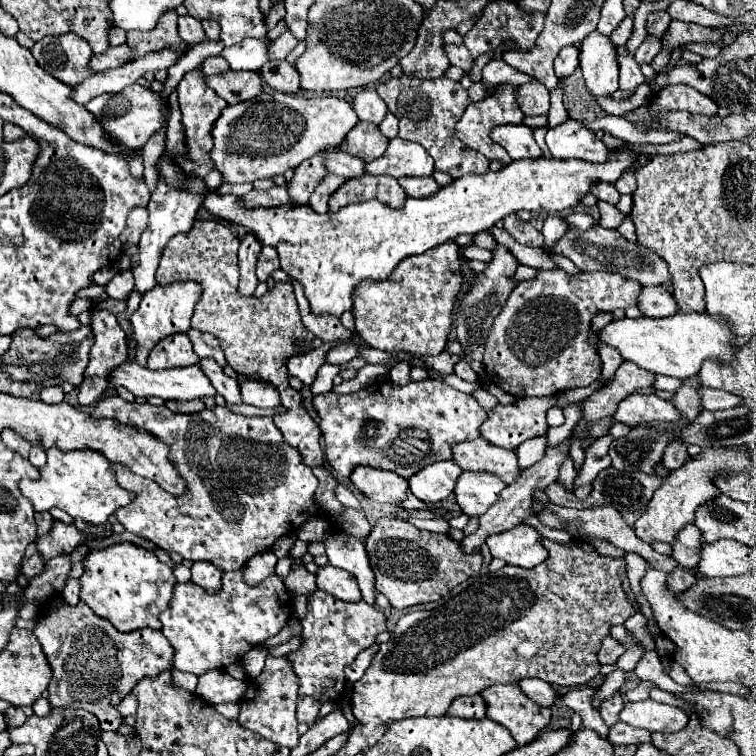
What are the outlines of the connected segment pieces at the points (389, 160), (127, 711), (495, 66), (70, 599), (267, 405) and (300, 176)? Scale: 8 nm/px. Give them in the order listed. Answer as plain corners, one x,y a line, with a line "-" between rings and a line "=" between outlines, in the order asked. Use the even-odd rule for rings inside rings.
391,139
387,151
379,157
367,163
365,173
369,175
391,175
395,179
399,177
425,177
433,171
431,157
423,147
417,143
405,141
405,139
=
131,693
129,697
125,697
125,699
121,701
119,713
121,713
123,717
127,717
127,715
135,715
135,711
137,711
137,697
=
493,59
483,67
483,81
489,85
497,85
497,83
521,85
521,83
531,83
535,79
527,79
527,75
519,75
519,71
515,71
513,67
507,67
503,59
=
67,579
63,591
61,591
61,597
65,603
69,605
77,605
79,603
79,581
77,579
=
245,381
239,387
241,387
243,403
253,405
253,407
261,407
261,409
275,409
275,407
279,407
279,395
277,395
275,387
271,387
269,383
=
321,151
319,155
305,159
295,169
295,175
287,185
287,193
289,193
289,199
293,205
305,205
309,201
311,193
315,191
315,183
327,173
327,169
323,167
323,153
327,153
327,151

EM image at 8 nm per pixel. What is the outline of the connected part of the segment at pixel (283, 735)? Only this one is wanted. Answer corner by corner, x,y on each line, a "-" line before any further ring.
267,655
265,659
265,669
261,671
259,677
247,677
245,679
247,691
239,701
239,717
237,721
251,731
257,731
265,739
283,745
283,747
297,747
299,743
299,733
297,733
297,689
299,689
299,679
285,657
273,657

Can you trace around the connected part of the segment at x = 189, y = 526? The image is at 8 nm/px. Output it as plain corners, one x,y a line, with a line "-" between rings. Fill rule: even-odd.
119,395
105,397
101,399
95,409
91,411
95,419
107,417
115,419
121,425
131,425
135,429
143,429
155,439
163,441
169,445
169,455
171,463
177,467
179,475
185,479
187,489
183,495
171,495
150,479
143,479
135,475
129,467
121,463
111,463
111,469
117,477
119,487
135,493
135,499
117,509
115,517
117,521
131,533
141,535
149,541
153,541
157,547
165,549
167,553
175,551
183,559
189,561
209,561
221,571
235,571
243,567
253,555
261,551
269,551
271,545
283,537
283,535
295,535
297,529
309,521
311,517
321,517
331,523
335,531
341,531
349,537
365,539
371,531
371,525
365,517
363,511
359,509
343,509
339,515
321,515
327,511
321,511
321,507
315,503
315,489
317,489
317,479
311,473
311,469
303,463
301,453
285,443
283,435
279,435
275,423
271,417
247,417
247,415
237,415
231,413
227,407
215,405
213,409
193,413
193,415
183,415
183,413
173,413
165,405
153,407
149,403
127,403
-
231,459
231,469
221,469
221,463
227,463

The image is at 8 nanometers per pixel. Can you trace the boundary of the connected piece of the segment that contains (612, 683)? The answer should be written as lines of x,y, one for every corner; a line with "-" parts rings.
617,669
617,671
609,673
609,675
605,677
605,683
603,683
603,685
595,691
595,695
591,697
591,705
593,705
595,709
599,709
605,699
613,697
613,695
623,687
623,683
625,683
625,671

